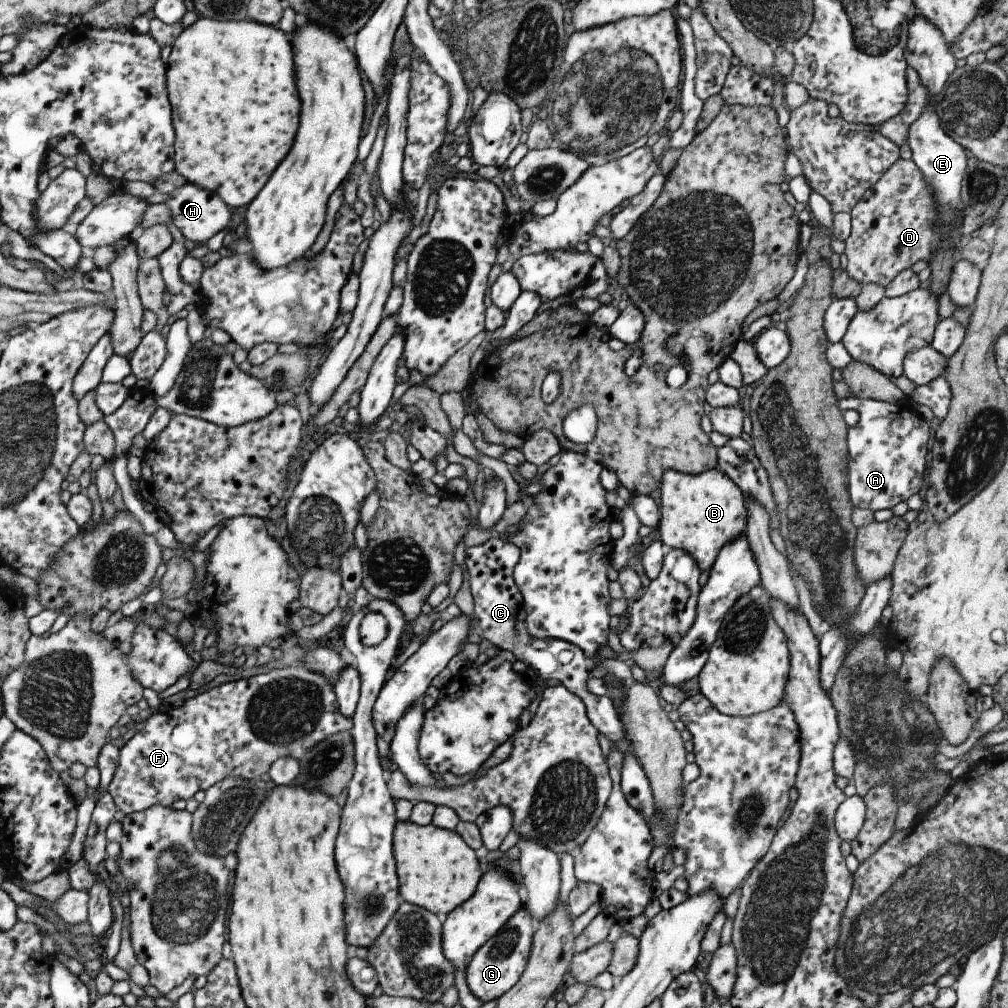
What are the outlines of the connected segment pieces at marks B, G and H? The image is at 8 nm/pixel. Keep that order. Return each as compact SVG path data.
M715 467L699 475L665 470L655 498L660 511L660 542L665 549L687 552L700 572L709 571L723 544L729 544L746 530L744 498L739 488Z
M519 908L491 938L475 952L465 966L465 983L469 992L482 1003L499 999L517 983L523 973L530 952L533 935L531 916L525 908Z
M185 182L181 187L175 188L163 201L170 211L171 224L183 236L184 240L198 242L202 246L217 232L223 230L231 220L230 208L214 192L205 191L195 184Z

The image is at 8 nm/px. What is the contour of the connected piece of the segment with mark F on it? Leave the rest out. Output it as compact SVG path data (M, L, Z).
M299 664L269 670L267 674L248 680L231 680L187 698L181 706L171 707L168 712L156 711L143 720L143 728L119 748L120 758L106 792L125 816L153 805L169 806L176 800L189 801L195 792L205 791L227 776L258 779L278 758L299 760L321 740L349 728L350 719L338 712L331 684L317 672Z

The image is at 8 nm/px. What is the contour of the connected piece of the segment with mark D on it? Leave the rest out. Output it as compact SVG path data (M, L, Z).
M899 158L893 162L887 171L865 194L861 200L853 206L850 214L850 234L845 242L844 254L847 258L845 272L851 280L855 280L860 286L875 284L886 287L901 270L911 269L911 265L918 260L927 261L931 248L935 241L933 234L933 196L923 180L921 172L911 160Z

